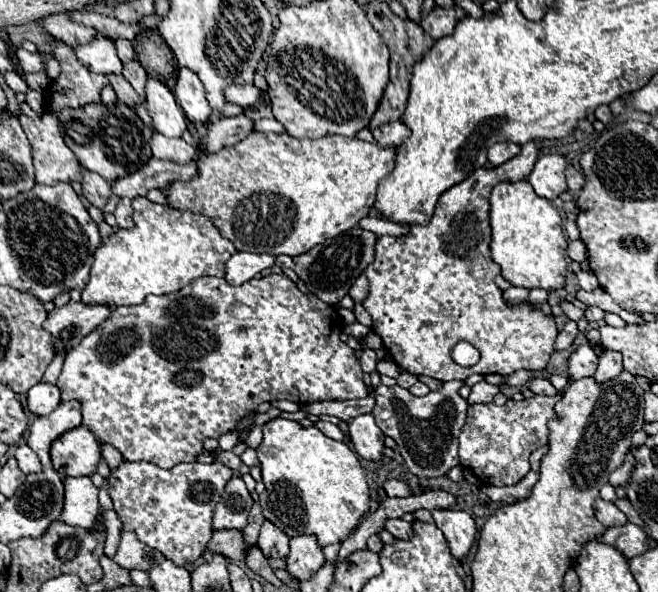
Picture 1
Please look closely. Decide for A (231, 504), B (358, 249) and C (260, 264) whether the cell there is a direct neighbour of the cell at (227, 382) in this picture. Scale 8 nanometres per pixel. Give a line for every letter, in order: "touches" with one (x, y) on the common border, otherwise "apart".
A: apart
B: touches (322, 300)
C: touches (237, 284)

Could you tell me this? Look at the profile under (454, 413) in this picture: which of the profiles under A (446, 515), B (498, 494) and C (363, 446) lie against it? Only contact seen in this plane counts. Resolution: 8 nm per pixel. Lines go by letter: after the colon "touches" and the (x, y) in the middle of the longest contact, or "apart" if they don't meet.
A: apart
B: apart
C: touches (377, 425)

